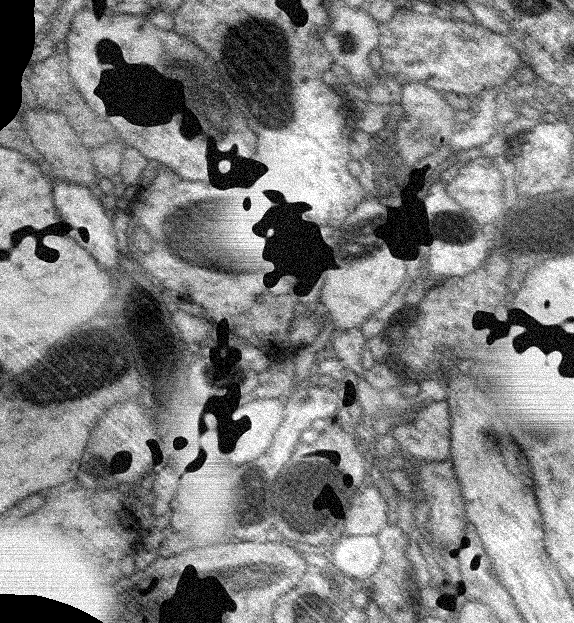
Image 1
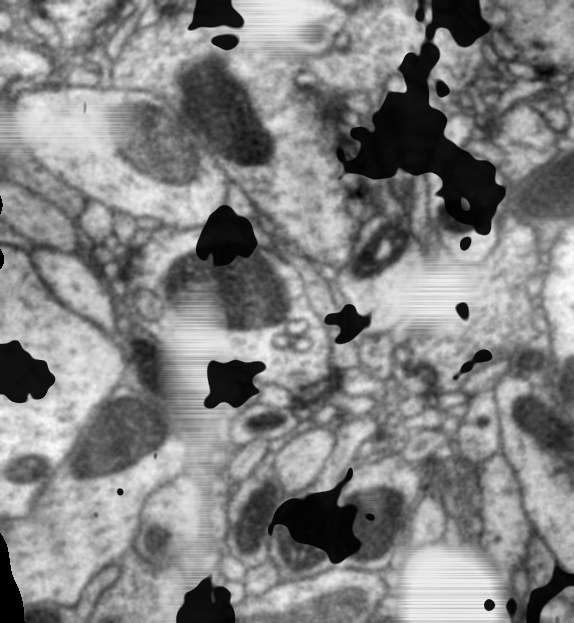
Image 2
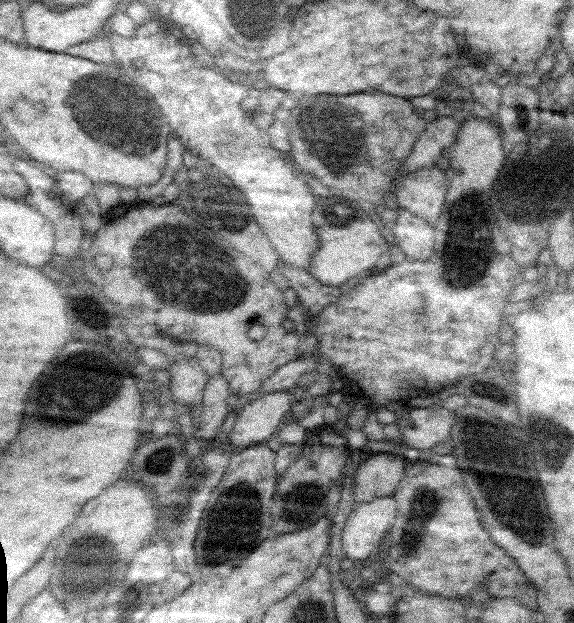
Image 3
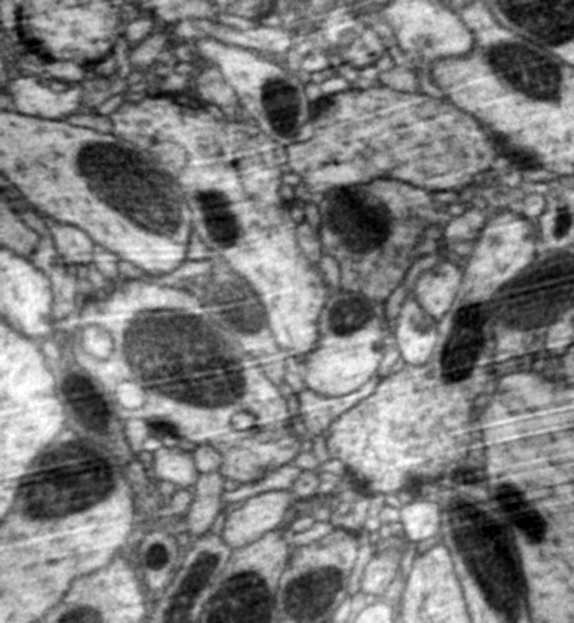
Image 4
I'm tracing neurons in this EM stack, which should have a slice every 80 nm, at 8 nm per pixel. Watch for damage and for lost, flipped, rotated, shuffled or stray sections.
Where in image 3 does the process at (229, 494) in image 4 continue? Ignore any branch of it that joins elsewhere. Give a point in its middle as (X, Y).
(286, 377)

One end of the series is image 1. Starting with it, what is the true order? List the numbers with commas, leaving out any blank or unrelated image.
1, 2, 4, 3

